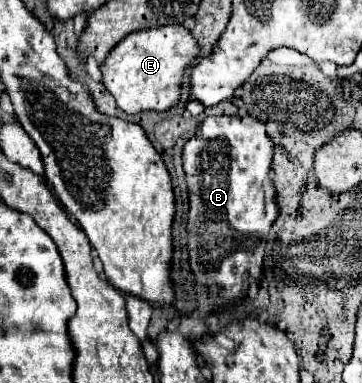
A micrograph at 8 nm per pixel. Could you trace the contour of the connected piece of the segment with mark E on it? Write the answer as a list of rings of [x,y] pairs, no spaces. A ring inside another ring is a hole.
[[[183,26],[151,28],[129,34],[113,52],[109,52],[101,66],[103,84],[113,94],[123,112],[139,114],[145,110],[171,110],[181,98],[181,82],[185,68],[199,56],[199,44]]]

